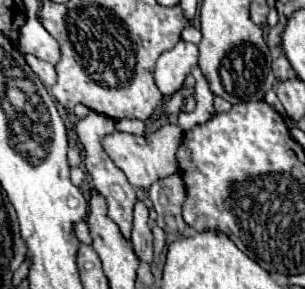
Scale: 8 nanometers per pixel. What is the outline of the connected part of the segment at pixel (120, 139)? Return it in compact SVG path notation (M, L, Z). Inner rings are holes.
M166 124L150 136L134 136L134 134L114 132L108 138L104 138L104 148L106 148L108 156L114 160L114 164L126 174L128 182L134 188L148 190L156 180L172 176L172 174L180 174L178 160L176 160L176 152L178 152L180 142L182 142L180 138L182 138L180 126ZM176 136L178 136L178 140L176 140Z

